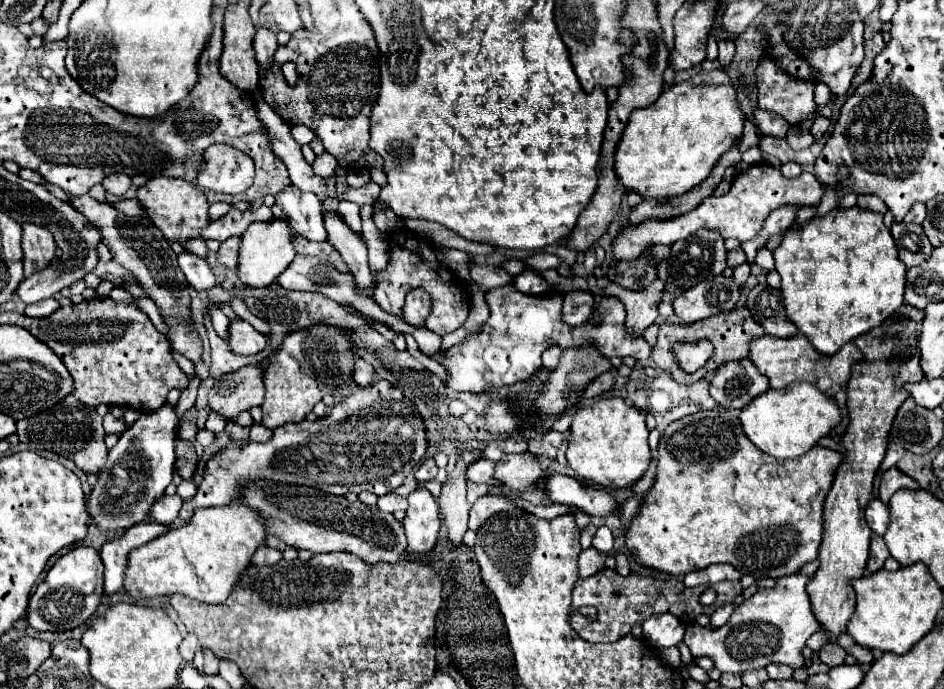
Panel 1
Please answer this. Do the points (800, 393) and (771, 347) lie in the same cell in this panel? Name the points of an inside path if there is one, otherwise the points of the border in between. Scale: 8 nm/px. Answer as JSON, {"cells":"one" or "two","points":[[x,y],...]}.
{"cells":"two","points":[[770,388],[782,390],[794,385],[794,383],[808,382],[808,385],[815,386],[821,392],[831,394]]}

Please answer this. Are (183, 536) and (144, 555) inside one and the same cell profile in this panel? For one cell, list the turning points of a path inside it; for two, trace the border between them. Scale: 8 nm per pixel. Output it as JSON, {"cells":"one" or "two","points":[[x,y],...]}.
{"cells":"one","points":[[153,549]]}

